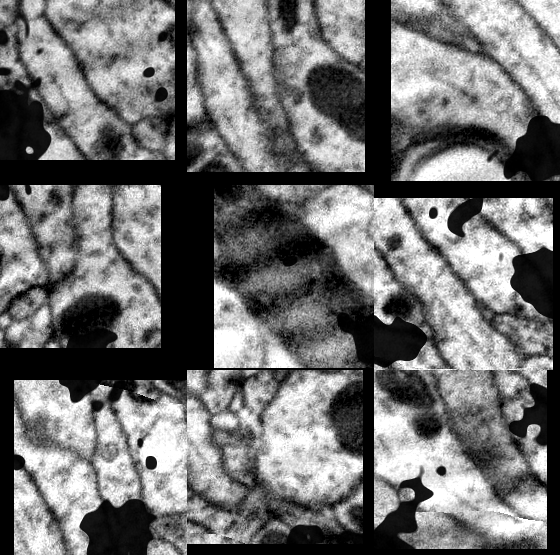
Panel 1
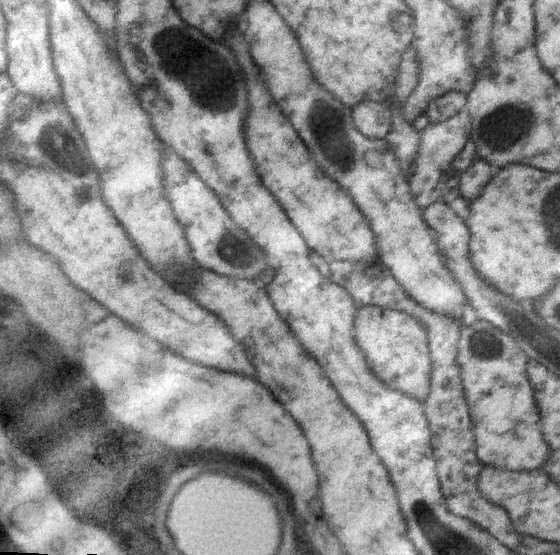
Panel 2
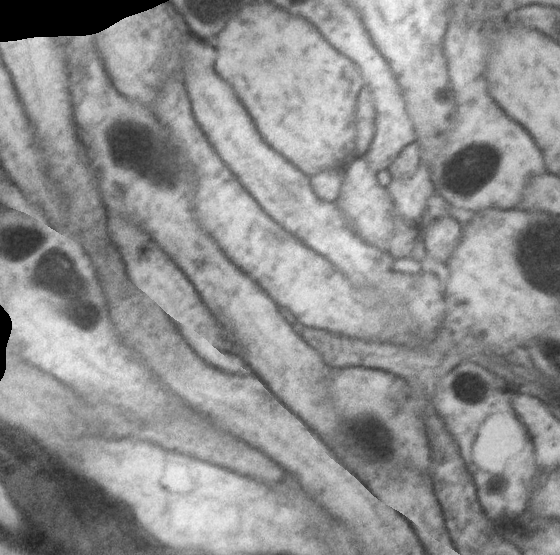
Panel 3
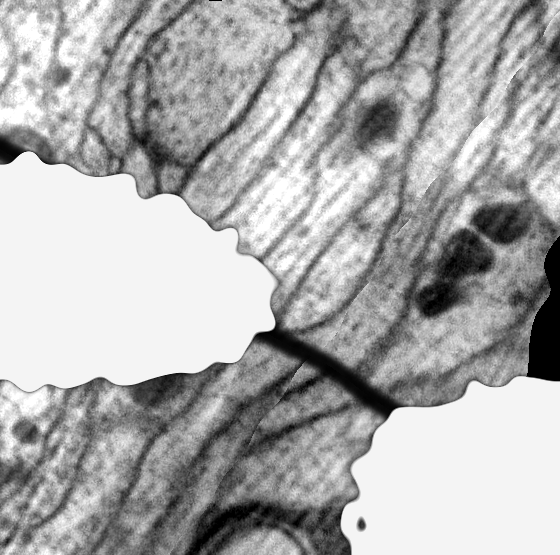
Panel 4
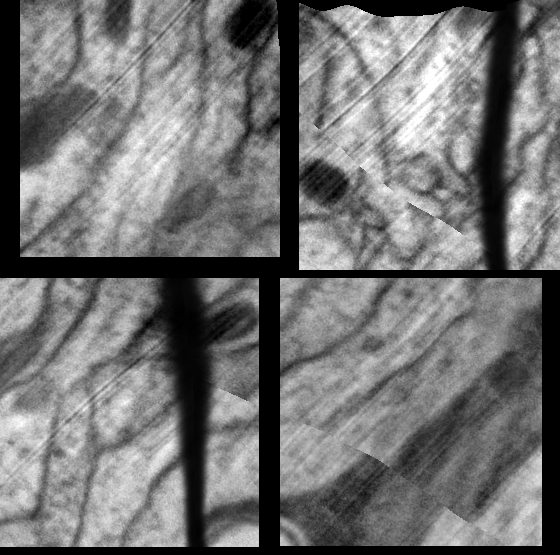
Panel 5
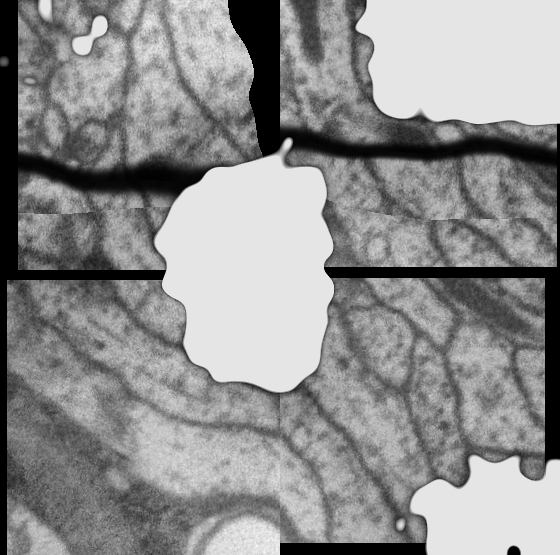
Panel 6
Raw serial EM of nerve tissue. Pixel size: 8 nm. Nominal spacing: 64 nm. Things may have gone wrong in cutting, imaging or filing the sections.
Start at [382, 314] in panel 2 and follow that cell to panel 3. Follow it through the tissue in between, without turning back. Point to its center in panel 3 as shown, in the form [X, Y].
[378, 421]

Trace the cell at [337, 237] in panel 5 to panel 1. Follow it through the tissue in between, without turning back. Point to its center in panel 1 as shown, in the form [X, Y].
[325, 432]

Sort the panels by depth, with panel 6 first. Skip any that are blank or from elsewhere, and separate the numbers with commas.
6, 5, 2, 1, 3, 4

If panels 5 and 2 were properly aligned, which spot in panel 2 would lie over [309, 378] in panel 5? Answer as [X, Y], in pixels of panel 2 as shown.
[179, 310]

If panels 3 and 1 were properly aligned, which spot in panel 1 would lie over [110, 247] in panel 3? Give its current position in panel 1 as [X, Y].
[486, 384]

